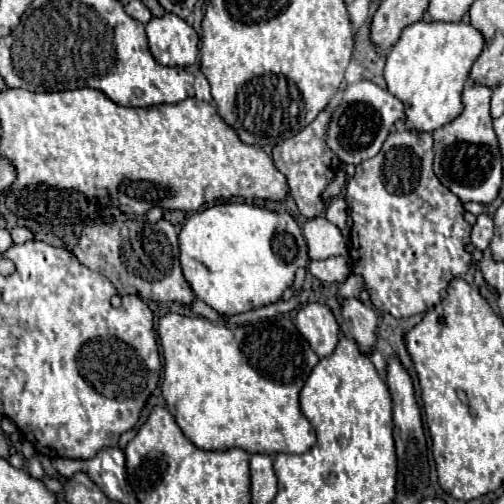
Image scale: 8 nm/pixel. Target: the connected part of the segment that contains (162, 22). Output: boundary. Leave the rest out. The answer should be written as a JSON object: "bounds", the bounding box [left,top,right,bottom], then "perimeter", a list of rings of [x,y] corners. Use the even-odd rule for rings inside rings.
{"bounds":[146,13,198,67],"perimeter":[[[164,13],[146,23],[148,47],[154,59],[166,67],[188,67],[198,59],[198,35],[178,15]]]}

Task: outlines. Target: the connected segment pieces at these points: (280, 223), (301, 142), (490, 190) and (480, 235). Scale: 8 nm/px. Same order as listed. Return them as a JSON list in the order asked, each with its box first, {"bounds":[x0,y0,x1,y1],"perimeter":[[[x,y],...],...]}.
[{"bounds":[180,203,308,315],"perimeter":[[[216,203],[194,213],[180,231],[180,265],[194,295],[224,315],[246,313],[276,303],[294,283],[298,267],[306,267],[308,251],[298,223],[288,213],[276,213],[248,203]]]},{"bounds":[272,109,341,219],"perimeter":[[[324,109],[308,127],[304,127],[300,133],[296,133],[294,137],[278,143],[272,149],[274,165],[278,167],[278,171],[284,173],[284,177],[288,181],[288,187],[290,187],[290,195],[298,205],[298,211],[308,219],[322,215],[324,201],[322,201],[320,195],[326,189],[326,185],[335,177],[335,173],[341,165],[338,157],[324,143],[330,113],[332,113],[330,109]]]},{"bounds":[432,81,502,205],"perimeter":[[[468,81],[462,91],[464,111],[452,123],[432,133],[434,173],[440,183],[444,183],[444,187],[448,187],[462,203],[476,201],[482,205],[490,205],[498,197],[498,189],[502,183],[502,155],[492,129],[490,95],[492,89]]]},{"bounds":[470,213,494,251],"perimeter":[[[486,213],[478,215],[478,221],[476,221],[476,225],[472,227],[472,235],[470,235],[472,245],[474,245],[478,251],[484,251],[484,249],[488,249],[488,245],[490,245],[490,241],[492,241],[492,235],[494,235],[492,217],[488,217]]]}]

